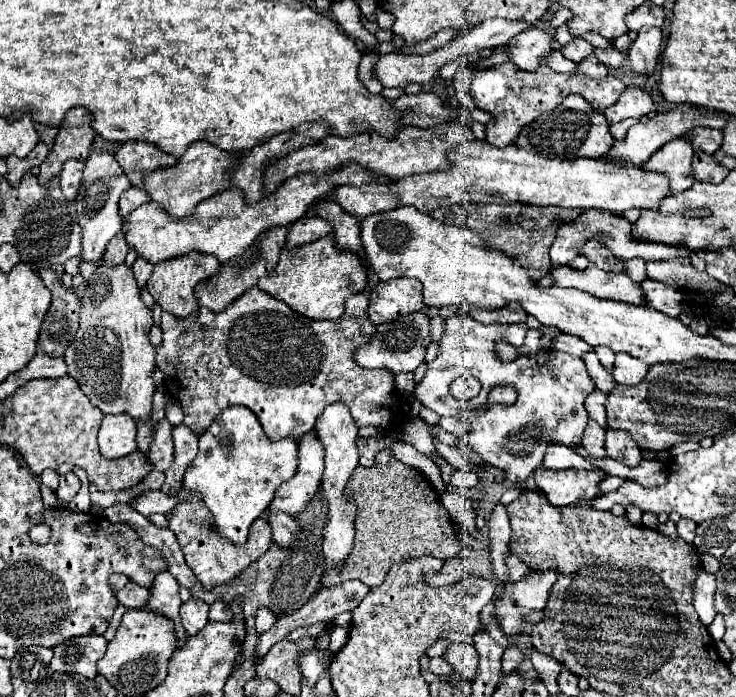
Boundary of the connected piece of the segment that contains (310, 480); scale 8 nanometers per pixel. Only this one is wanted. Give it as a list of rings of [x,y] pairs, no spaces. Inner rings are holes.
[[[307,432],[299,438],[299,466],[291,480],[283,482],[283,486],[277,490],[277,496],[273,498],[269,510],[281,510],[289,516],[299,514],[305,510],[309,500],[319,488],[321,476],[323,476],[323,446],[319,444],[319,438],[315,432]]]

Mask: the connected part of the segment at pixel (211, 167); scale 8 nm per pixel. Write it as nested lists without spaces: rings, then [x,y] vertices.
[[[199,140],[187,148],[187,152],[181,156],[177,166],[161,168],[145,176],[147,194],[151,196],[153,202],[159,202],[171,216],[177,216],[177,218],[189,216],[191,212],[195,212],[195,206],[199,202],[227,190],[227,168],[235,168],[235,164],[239,164],[241,158],[243,158],[243,152],[233,154],[233,152],[215,148],[209,142]]]

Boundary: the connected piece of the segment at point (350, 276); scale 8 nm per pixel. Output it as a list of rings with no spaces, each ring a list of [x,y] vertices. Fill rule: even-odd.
[[[325,236],[315,242],[295,246],[291,250],[283,246],[279,264],[275,266],[273,272],[269,272],[263,280],[259,280],[257,286],[307,318],[337,320],[339,316],[343,316],[345,298],[357,294],[359,290],[363,292],[367,282],[369,278],[365,260],[353,252],[339,250],[335,246],[335,238]]]

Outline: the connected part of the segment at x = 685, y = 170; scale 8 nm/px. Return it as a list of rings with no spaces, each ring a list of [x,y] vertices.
[[[675,138],[667,144],[663,144],[645,164],[645,168],[649,172],[659,172],[659,174],[667,174],[669,184],[671,184],[671,192],[683,192],[687,188],[693,186],[695,178],[693,178],[693,168],[691,168],[691,160],[693,160],[693,148],[691,148],[691,140],[687,138]]]

